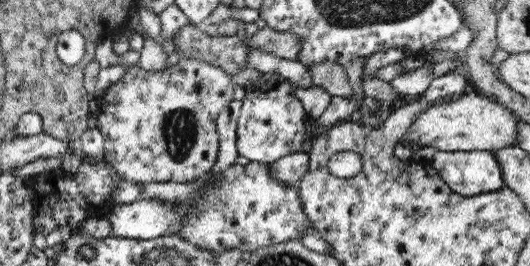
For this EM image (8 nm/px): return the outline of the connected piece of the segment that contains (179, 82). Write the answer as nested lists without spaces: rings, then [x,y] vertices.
[[[182,58],[162,70],[146,70],[132,65],[117,82],[97,99],[97,129],[104,138],[104,160],[121,180],[144,185],[153,182],[196,182],[217,161],[219,134],[217,118],[232,100],[236,83],[220,67],[196,59]]]

